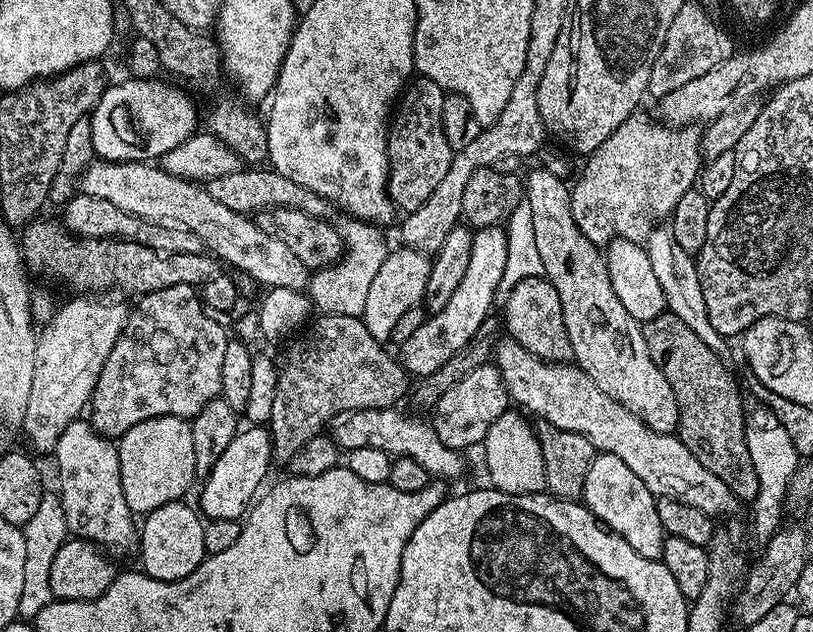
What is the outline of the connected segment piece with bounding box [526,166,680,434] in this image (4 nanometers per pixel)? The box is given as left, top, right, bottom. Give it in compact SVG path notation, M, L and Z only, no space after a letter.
M540 166L529 174L528 180L526 176L526 202L533 211L534 245L542 258L544 276L558 290L558 298L562 298L562 318L566 322L566 334L570 334L572 360L577 368L588 375L590 382L602 390L602 394L626 406L626 410L650 426L650 430L675 433L680 427L680 407L674 398L674 390L670 390L666 374L654 366L654 358L650 358L641 321L636 321L628 309L631 307L620 300L618 294L614 294L607 259L601 249L592 244L575 224L571 213L571 191L569 185L564 183L561 177L550 174L547 167Z

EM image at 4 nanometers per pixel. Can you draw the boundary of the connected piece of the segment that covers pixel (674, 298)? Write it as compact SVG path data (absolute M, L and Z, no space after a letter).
M668 226L653 228L647 238L646 247L650 267L653 268L654 275L657 276L659 285L662 286L662 294L668 303L667 311L682 318L682 322L686 322L686 326L690 326L690 330L694 330L694 334L698 334L698 338L702 338L702 342L706 342L706 346L710 346L710 350L723 353L726 338L722 334L718 334L718 330L714 330L714 326L710 322L710 314L706 314L706 298L702 295L702 282L698 278L693 253L682 250L682 246L678 246L678 242L674 242L674 234L671 227Z

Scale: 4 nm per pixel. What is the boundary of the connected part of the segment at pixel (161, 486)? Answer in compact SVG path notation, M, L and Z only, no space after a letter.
M155 416L146 422L138 422L138 426L130 426L130 430L126 430L126 434L119 437L118 447L122 494L126 494L126 506L130 506L132 513L147 514L168 502L188 496L188 487L191 486L192 480L197 479L197 475L194 462L194 434L191 423L185 417Z

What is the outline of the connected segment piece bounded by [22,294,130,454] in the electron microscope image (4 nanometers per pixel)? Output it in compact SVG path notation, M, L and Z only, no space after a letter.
M76 294L71 297L73 300L68 300L64 305L57 307L52 317L47 320L47 322L39 329L37 338L36 338L36 353L34 354L34 378L30 382L30 398L26 401L26 418L24 419L24 427L22 429L23 439L28 439L27 447L31 449L33 453L36 454L52 454L56 450L56 442L62 430L75 420L81 419L82 413L80 412L89 407L92 391L96 388L96 383L98 378L102 374L102 366L106 362L106 358L110 356L110 350L114 350L114 342L118 340L121 332L124 330L124 325L128 323L128 313L130 311L129 305L124 304L111 304L108 300L96 300L95 295L92 294Z

